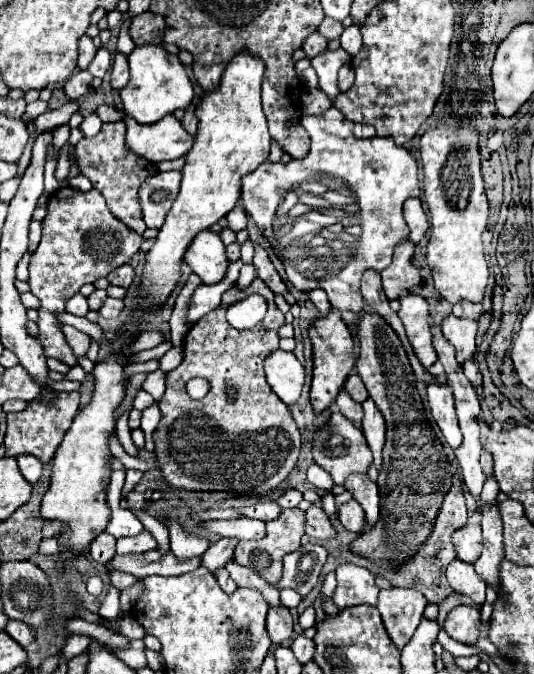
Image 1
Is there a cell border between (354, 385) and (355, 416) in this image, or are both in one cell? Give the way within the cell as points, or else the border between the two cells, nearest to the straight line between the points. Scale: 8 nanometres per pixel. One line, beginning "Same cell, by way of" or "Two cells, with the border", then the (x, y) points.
Two cells, with the border (343, 389), (347, 390), (347, 393), (352, 397), (352, 400), (355, 400), (356, 402), (359, 402), (362, 405)

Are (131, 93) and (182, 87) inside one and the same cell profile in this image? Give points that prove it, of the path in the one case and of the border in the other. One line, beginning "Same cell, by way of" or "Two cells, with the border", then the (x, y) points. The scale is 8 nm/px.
Same cell, by way of (155, 102)

